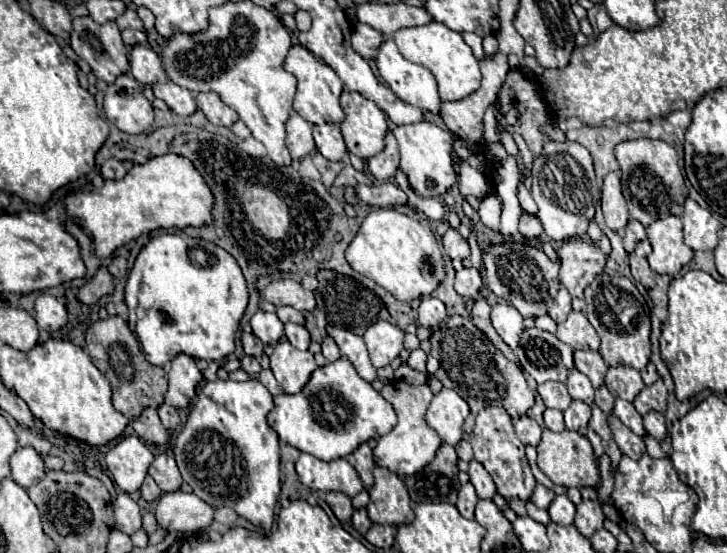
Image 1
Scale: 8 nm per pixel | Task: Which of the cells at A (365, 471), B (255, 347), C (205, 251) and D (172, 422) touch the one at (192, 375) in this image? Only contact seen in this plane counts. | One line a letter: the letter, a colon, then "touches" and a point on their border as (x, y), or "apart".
A: apart
B: apart
C: touches (185, 354)
D: touches (173, 406)

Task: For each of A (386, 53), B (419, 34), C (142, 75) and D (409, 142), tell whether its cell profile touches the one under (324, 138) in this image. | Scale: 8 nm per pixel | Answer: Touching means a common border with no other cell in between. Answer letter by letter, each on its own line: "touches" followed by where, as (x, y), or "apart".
A: apart
B: apart
C: apart
D: apart

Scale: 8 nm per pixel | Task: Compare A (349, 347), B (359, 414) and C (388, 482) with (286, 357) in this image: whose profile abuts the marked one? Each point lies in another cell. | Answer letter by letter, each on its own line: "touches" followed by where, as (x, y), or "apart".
A: apart
B: touches (303, 385)
C: apart

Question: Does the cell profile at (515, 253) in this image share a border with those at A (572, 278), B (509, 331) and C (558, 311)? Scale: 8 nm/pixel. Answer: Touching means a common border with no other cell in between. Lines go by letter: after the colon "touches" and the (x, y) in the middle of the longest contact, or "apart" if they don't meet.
A: touches (558, 270)
B: touches (512, 306)
C: touches (553, 299)

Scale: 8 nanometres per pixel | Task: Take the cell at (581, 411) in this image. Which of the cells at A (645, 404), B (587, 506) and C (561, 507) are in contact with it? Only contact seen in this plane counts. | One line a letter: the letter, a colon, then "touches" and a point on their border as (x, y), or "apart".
A: apart
B: apart
C: apart

